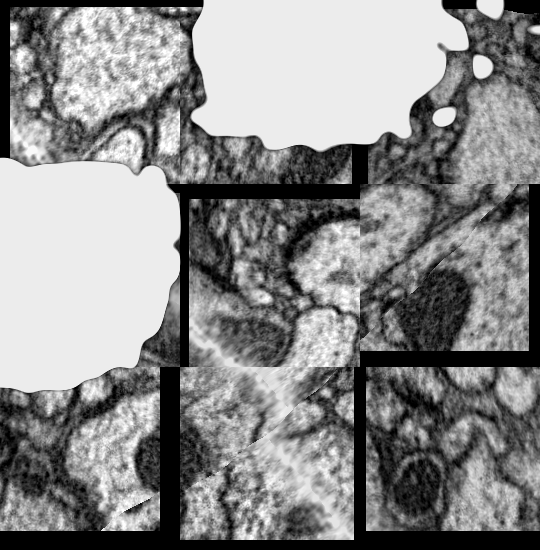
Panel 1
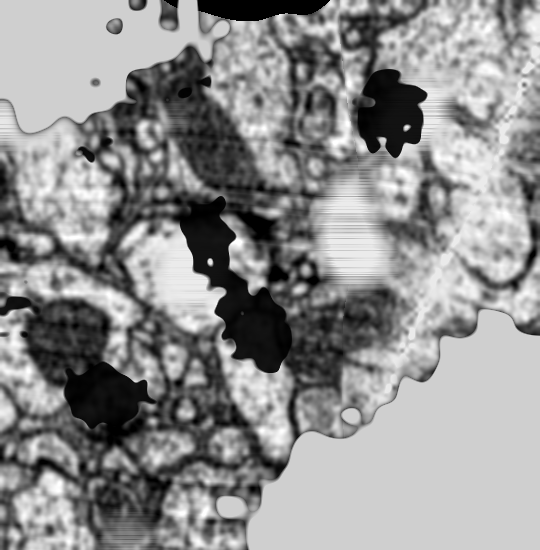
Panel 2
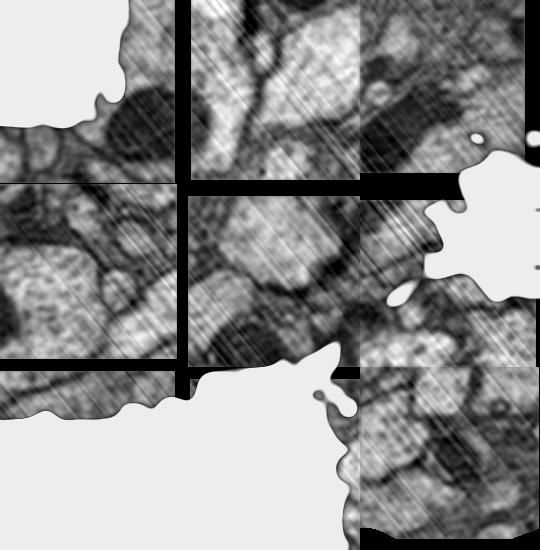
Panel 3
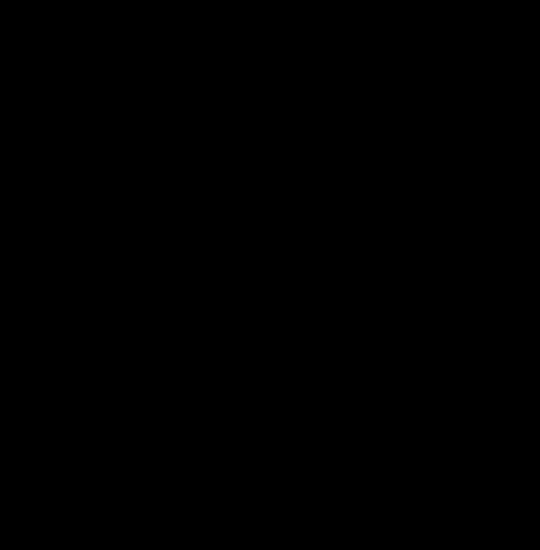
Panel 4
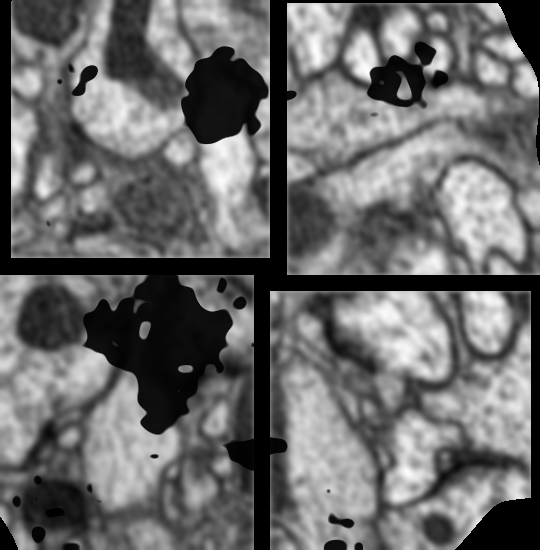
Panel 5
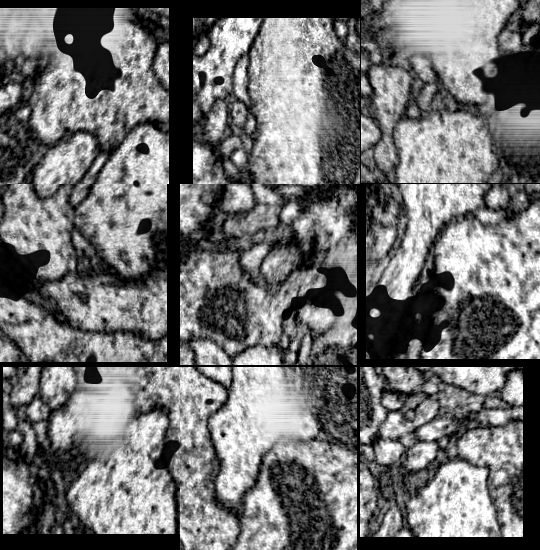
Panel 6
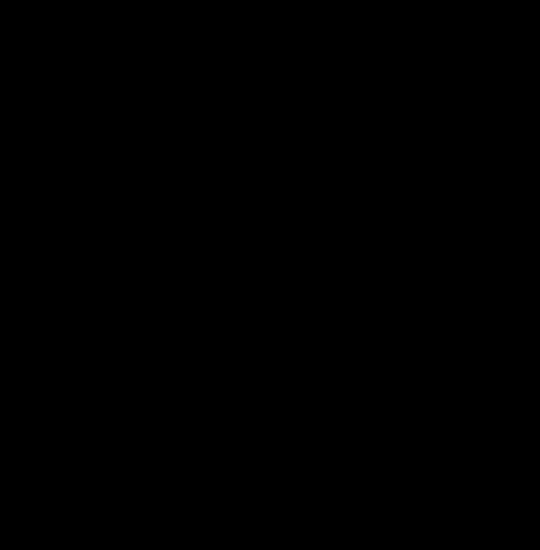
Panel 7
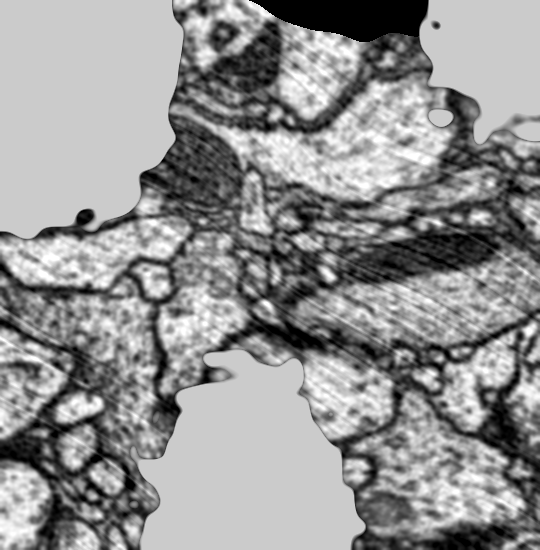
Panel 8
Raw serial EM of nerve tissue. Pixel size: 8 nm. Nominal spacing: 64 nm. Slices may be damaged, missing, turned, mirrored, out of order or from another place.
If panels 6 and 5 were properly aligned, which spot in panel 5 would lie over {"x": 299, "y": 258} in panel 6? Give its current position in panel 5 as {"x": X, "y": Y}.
{"x": 234, "y": 291}

